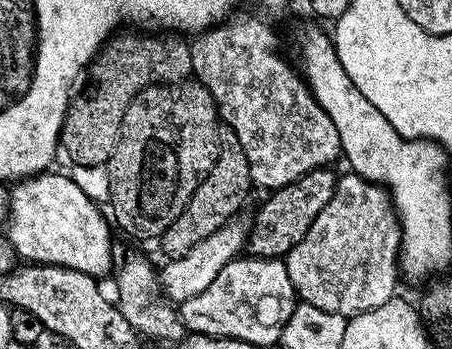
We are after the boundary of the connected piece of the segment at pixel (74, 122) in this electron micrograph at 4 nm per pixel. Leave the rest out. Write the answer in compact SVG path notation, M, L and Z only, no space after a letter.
M118 33L94 56L88 68L91 83L83 95L75 94L66 109L61 150L73 165L101 167L110 162L128 105L144 89L187 82L193 76L190 43L178 33Z

